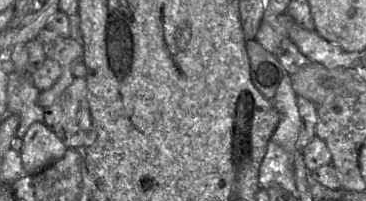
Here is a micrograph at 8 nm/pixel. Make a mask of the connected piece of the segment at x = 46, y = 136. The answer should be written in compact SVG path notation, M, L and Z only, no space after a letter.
M34 122L22 138L22 164L28 175L35 175L61 159L67 147L43 122Z

